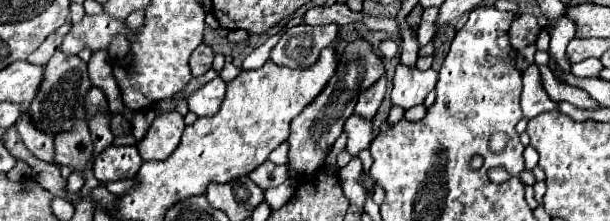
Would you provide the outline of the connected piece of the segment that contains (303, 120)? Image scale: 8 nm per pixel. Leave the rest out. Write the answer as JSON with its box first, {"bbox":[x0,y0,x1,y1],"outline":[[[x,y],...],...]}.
{"bbox":[287,37,385,177],"outline":[[[365,37],[353,39],[351,43],[345,45],[335,75],[329,79],[325,89],[315,97],[315,101],[311,105],[307,105],[303,109],[303,113],[299,113],[291,121],[291,135],[287,141],[291,145],[291,149],[289,149],[289,173],[293,177],[301,175],[303,171],[311,173],[325,163],[325,149],[329,147],[329,143],[333,143],[341,135],[347,117],[353,113],[353,109],[357,105],[359,93],[365,91],[367,87],[371,87],[383,73],[385,73],[383,61],[373,51],[371,43]]]}

